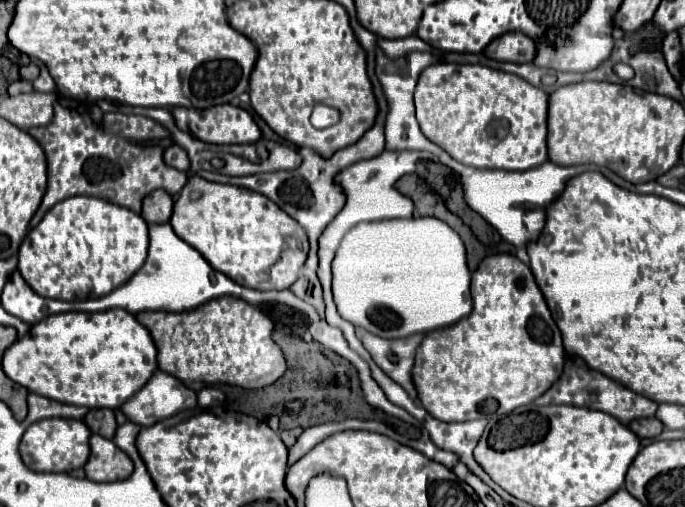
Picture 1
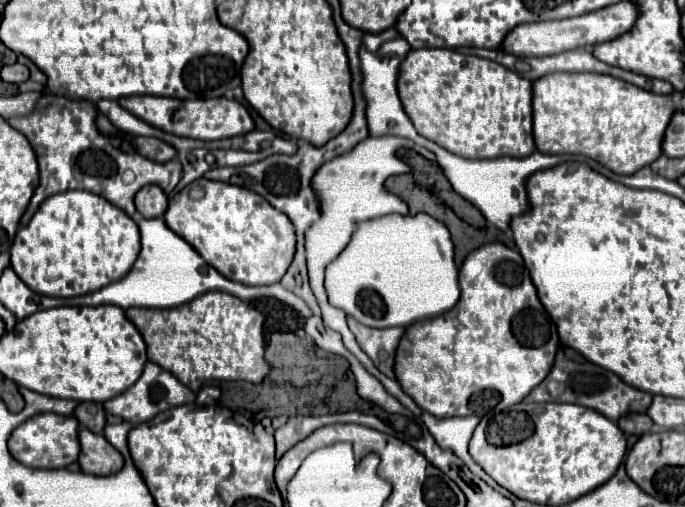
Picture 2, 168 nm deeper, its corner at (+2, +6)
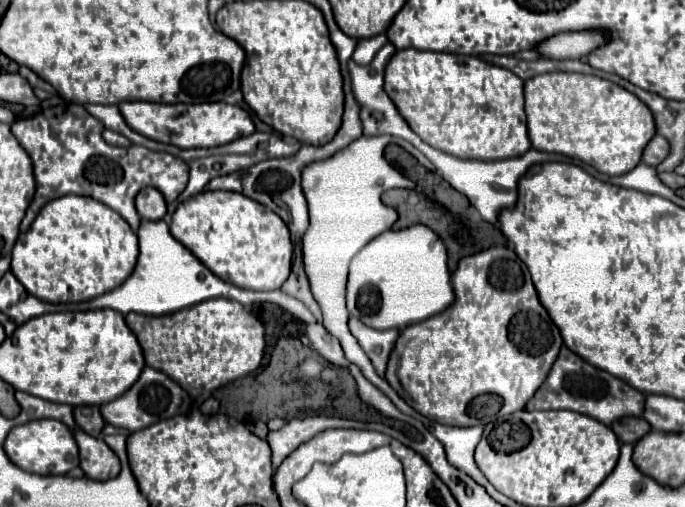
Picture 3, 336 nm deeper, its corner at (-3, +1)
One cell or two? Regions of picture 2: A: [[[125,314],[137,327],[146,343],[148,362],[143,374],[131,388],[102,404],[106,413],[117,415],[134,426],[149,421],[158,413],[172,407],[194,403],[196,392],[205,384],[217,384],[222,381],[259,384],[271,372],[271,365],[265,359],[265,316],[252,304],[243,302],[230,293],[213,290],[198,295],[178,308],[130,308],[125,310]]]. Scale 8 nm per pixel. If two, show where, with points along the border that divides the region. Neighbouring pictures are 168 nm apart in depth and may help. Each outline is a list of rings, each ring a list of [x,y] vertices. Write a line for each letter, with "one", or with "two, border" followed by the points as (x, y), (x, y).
A: two, border (148, 360), (165, 368), (195, 392)

